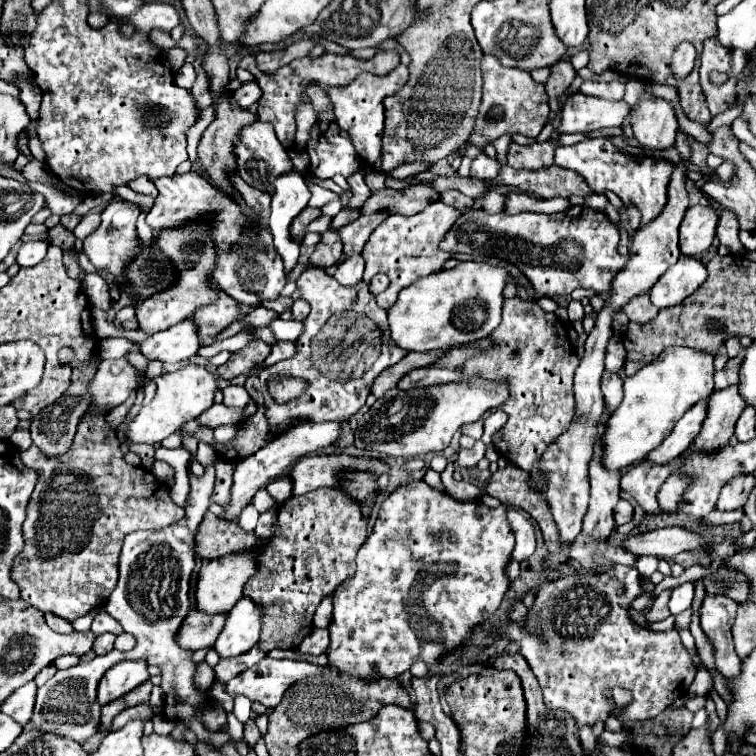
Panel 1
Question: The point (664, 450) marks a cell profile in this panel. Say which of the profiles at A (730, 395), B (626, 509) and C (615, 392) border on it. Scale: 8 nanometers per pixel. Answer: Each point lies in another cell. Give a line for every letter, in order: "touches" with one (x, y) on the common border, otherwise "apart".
A: touches (699, 427)
B: apart
C: apart

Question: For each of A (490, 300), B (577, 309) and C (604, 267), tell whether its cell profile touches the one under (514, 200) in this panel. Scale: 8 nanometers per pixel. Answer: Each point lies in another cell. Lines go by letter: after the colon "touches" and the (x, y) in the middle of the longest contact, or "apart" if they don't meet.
A: apart
B: apart
C: touches (536, 212)

